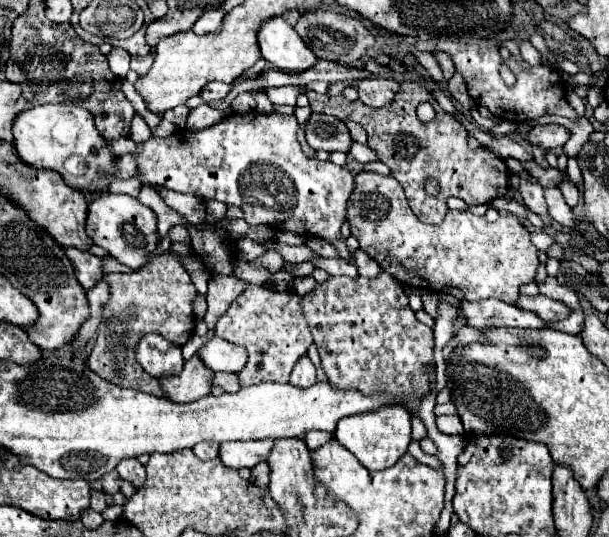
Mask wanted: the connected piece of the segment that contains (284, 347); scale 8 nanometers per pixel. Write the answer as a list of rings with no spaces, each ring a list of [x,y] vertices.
[[[248,285],[218,319],[214,331],[218,337],[242,345],[248,351],[248,363],[238,373],[240,385],[256,385],[262,381],[286,383],[294,363],[312,345],[312,333],[302,315],[302,297],[296,291],[274,291],[270,287]]]

